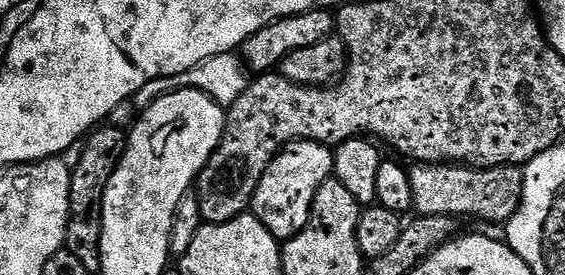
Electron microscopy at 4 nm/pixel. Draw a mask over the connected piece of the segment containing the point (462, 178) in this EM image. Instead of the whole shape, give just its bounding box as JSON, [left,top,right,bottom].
[410,163,523,223]

